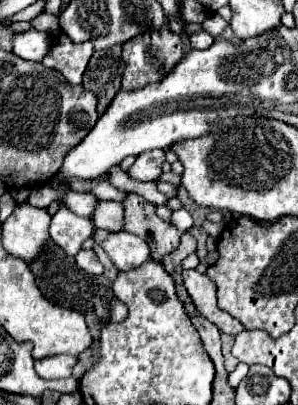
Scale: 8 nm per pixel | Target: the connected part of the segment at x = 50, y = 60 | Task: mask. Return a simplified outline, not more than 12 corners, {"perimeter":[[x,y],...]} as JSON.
{"perimeter":[[68,34],[50,36],[42,64],[80,84],[94,52],[90,42],[74,44]]}

